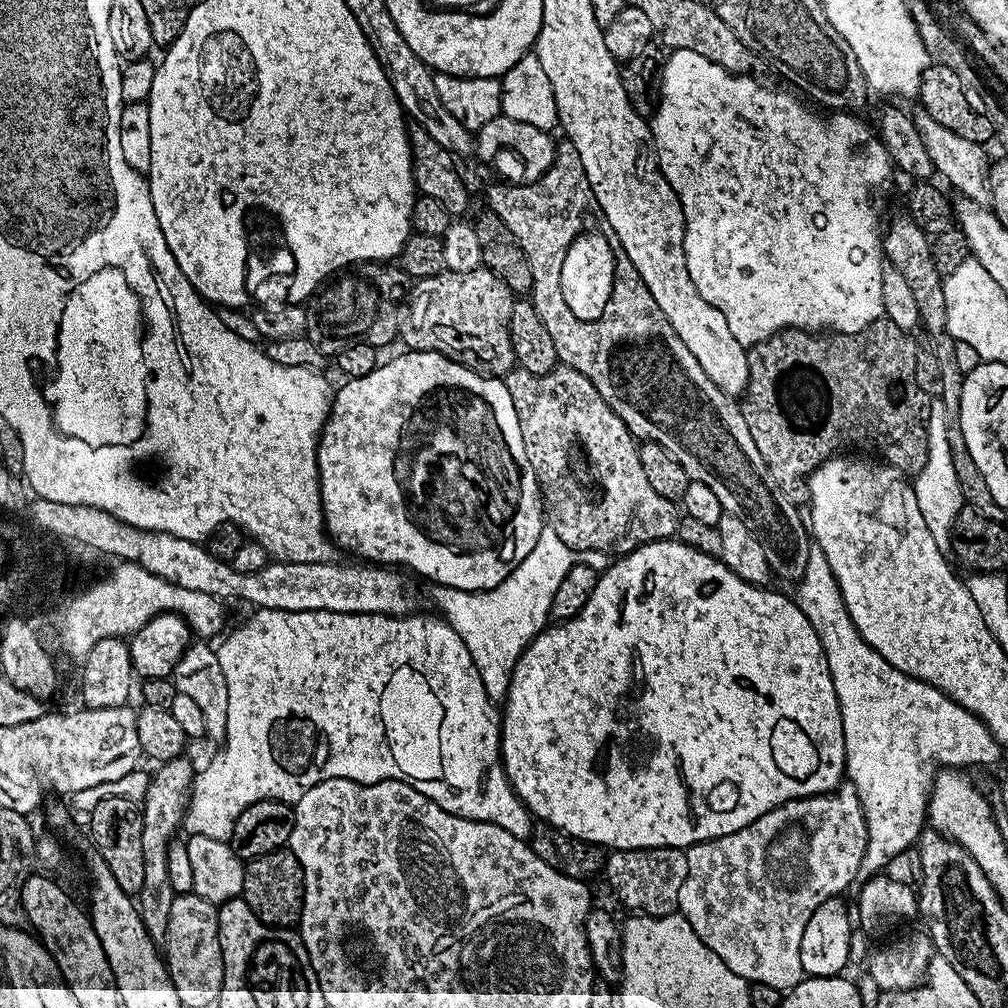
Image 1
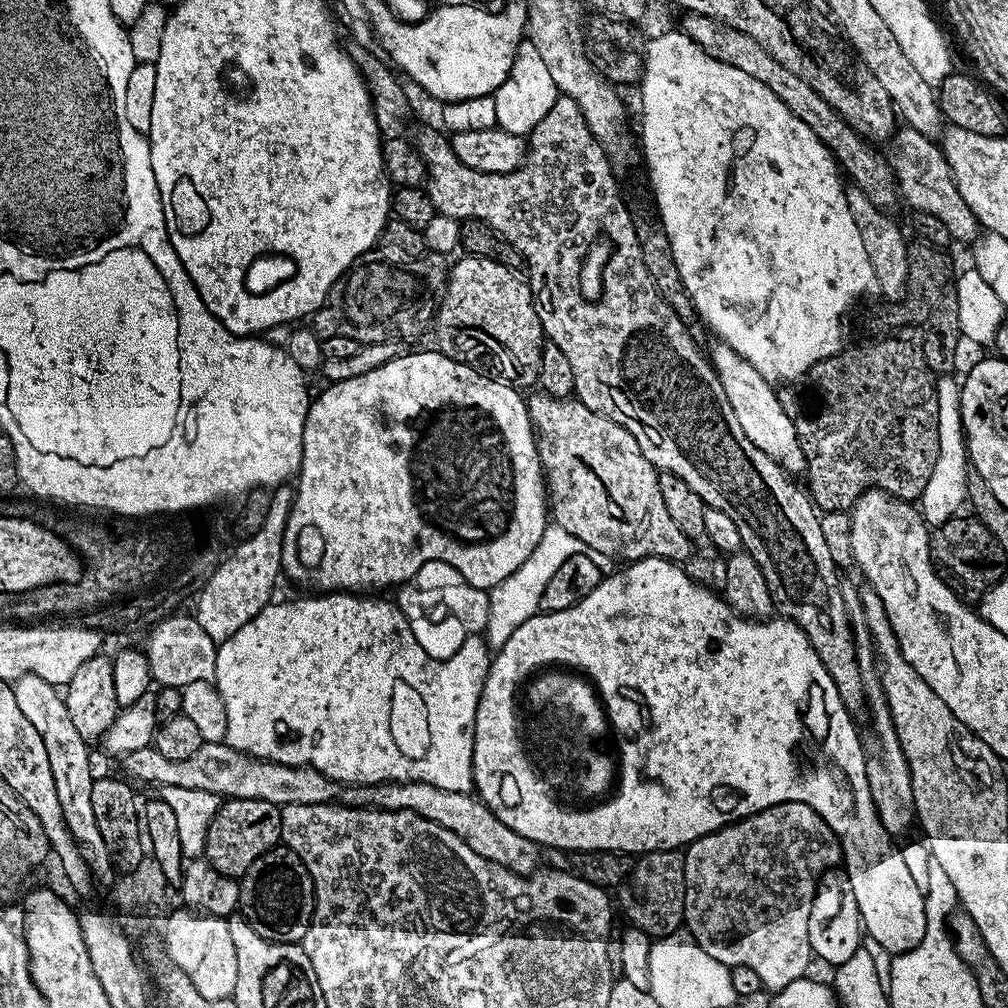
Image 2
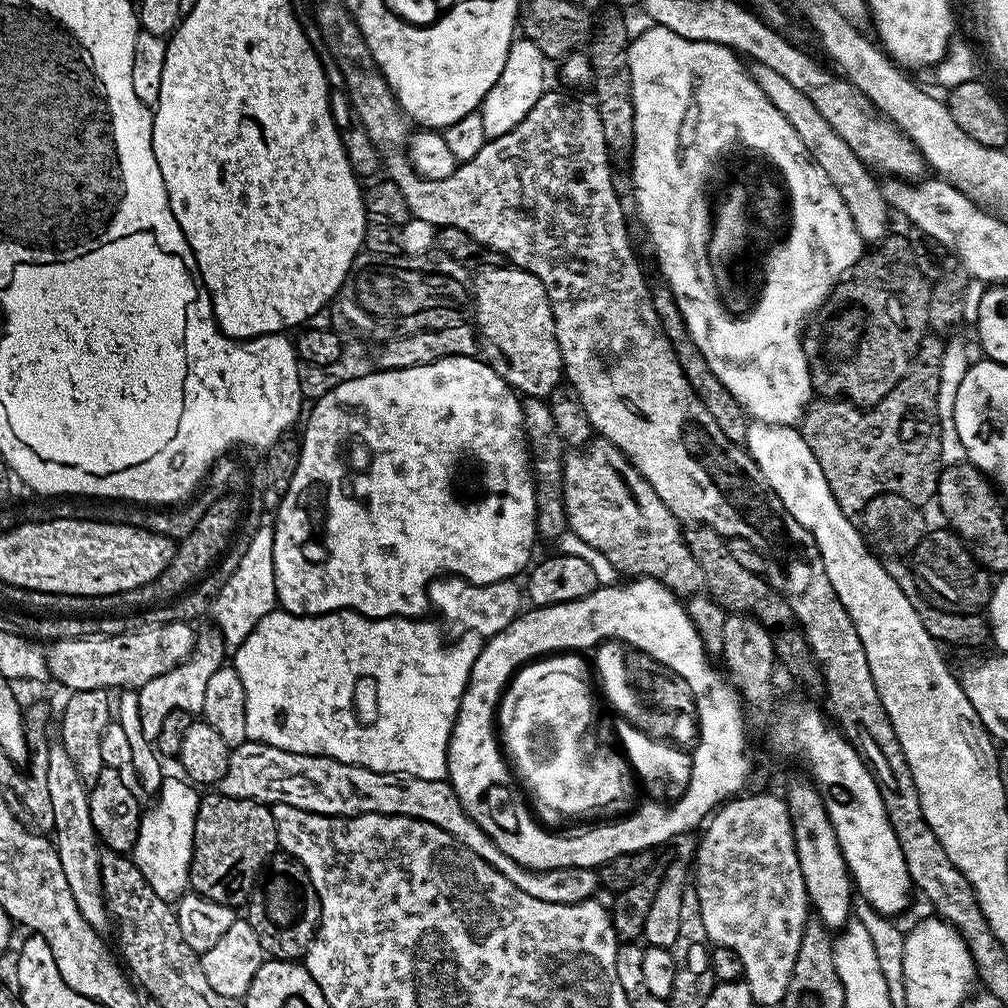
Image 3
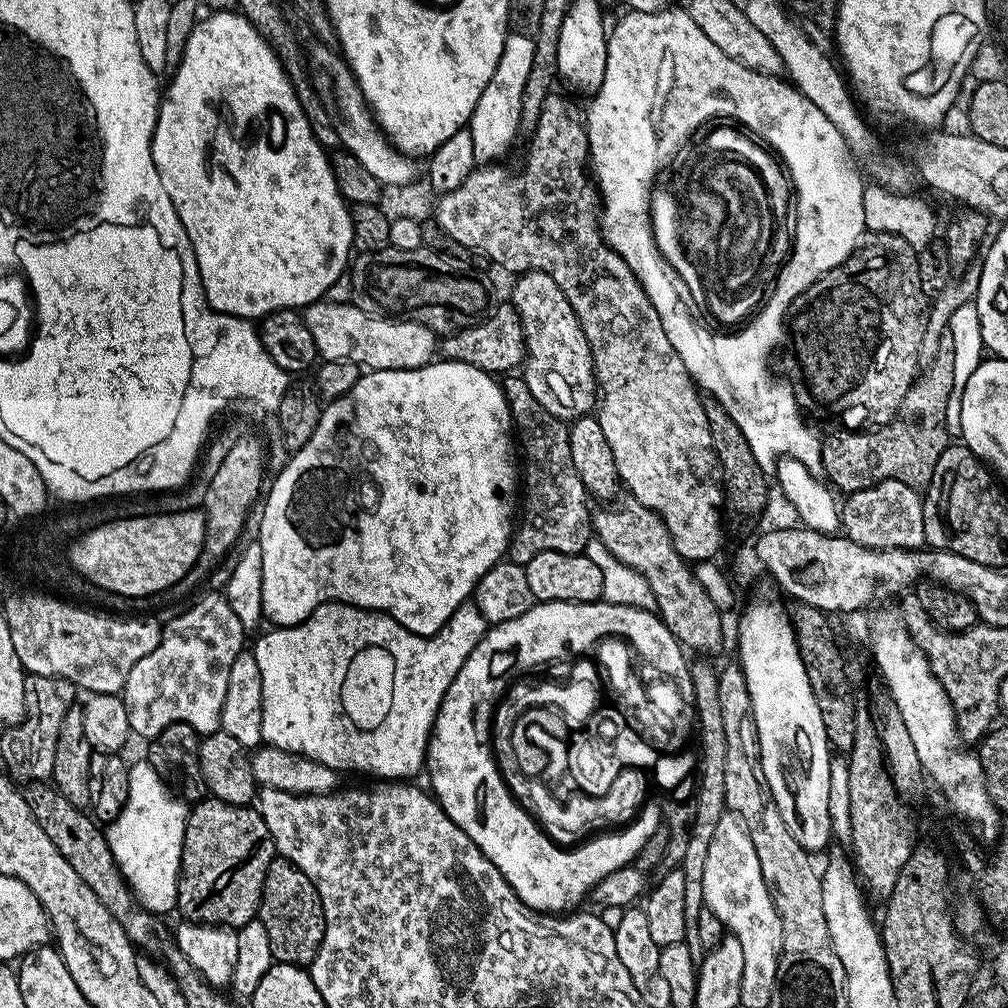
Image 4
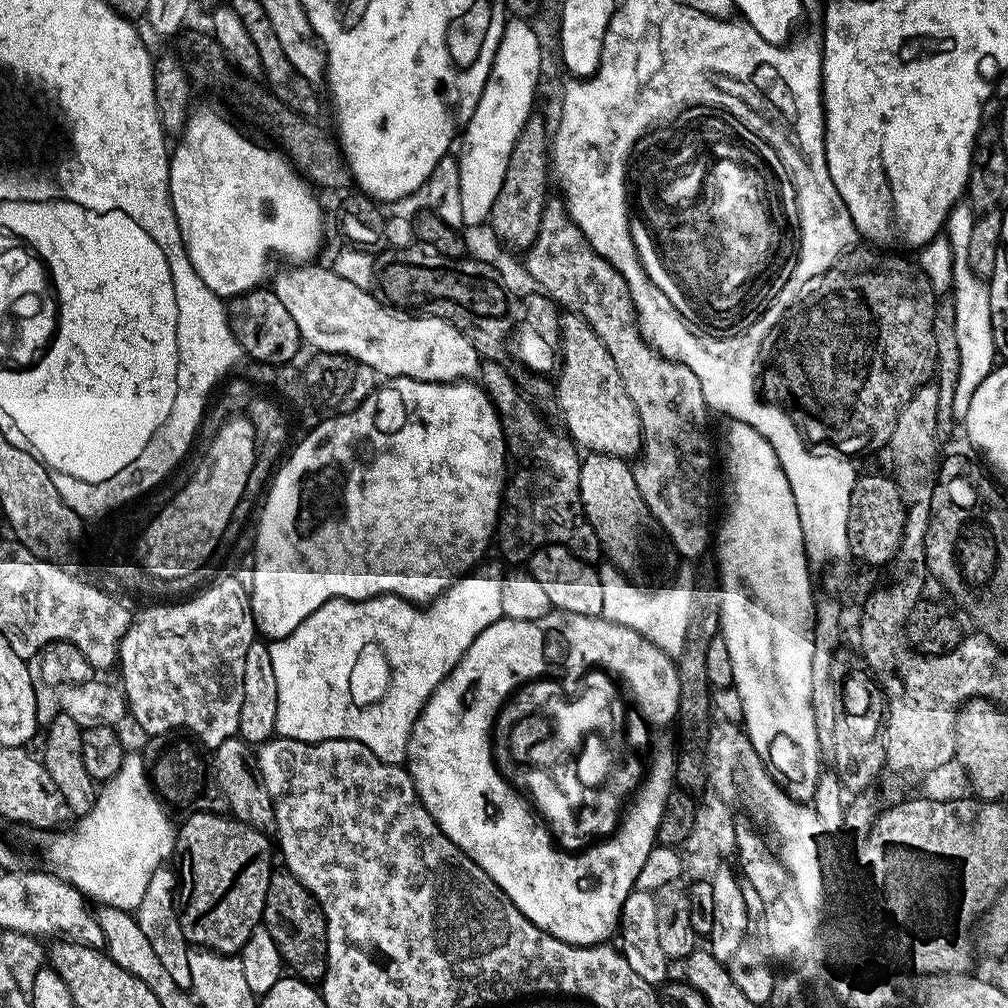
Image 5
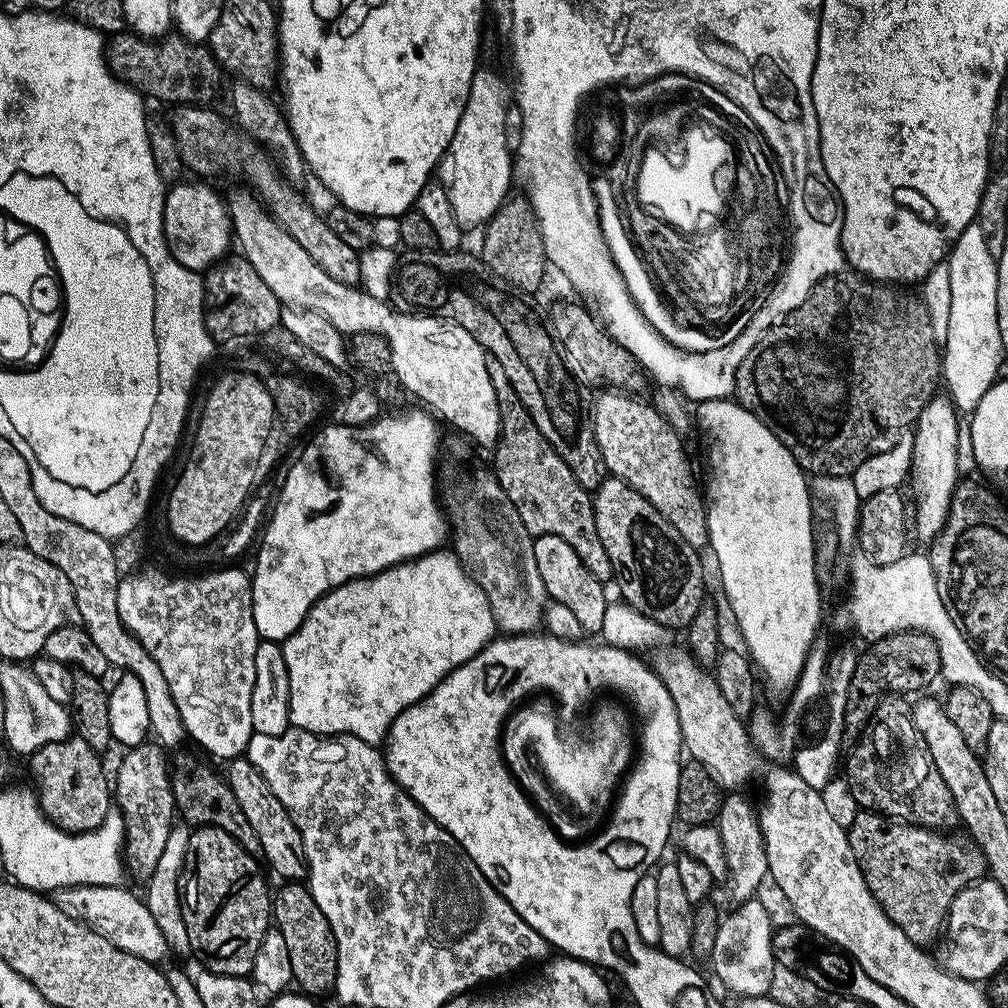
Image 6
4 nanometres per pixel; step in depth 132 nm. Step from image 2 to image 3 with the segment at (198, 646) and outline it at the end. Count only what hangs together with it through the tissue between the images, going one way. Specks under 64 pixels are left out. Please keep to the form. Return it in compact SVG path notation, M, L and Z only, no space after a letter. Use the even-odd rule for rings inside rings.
M174 621L159 626L141 626L120 636L90 636L76 640L53 640L47 645L48 674L72 692L82 690L139 690L150 678L158 678L178 666L196 646L193 625Z

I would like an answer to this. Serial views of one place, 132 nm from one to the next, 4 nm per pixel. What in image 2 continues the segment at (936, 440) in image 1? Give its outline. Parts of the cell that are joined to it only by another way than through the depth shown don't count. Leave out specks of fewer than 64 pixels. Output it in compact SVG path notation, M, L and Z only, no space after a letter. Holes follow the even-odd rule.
M944 374L936 380L936 397L938 398L938 462L934 462L934 471L930 474L930 482L926 482L926 490L921 494L918 507L924 517L925 524L935 526L945 524L951 516L965 507L968 499L968 474L970 461L968 445L964 438L964 423L960 413L960 389L962 387L955 375Z

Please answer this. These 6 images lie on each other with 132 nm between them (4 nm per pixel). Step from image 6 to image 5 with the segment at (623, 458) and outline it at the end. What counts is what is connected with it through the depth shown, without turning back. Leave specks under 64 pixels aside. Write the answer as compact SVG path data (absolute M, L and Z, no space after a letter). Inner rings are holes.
M576 313L561 315L560 331L560 367L554 395L569 437L588 452L610 453L627 460L637 457L643 449L641 420L614 365L614 358L593 328Z

